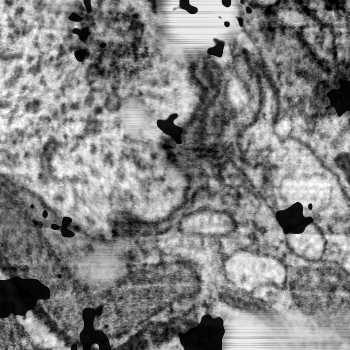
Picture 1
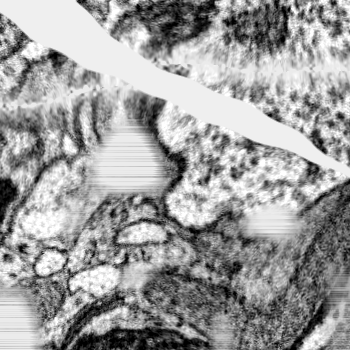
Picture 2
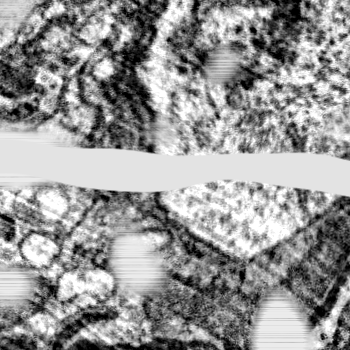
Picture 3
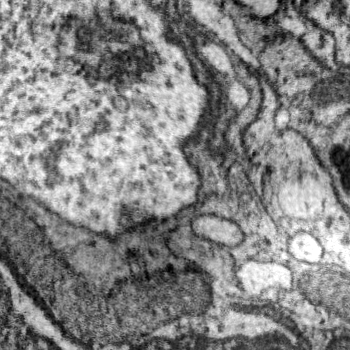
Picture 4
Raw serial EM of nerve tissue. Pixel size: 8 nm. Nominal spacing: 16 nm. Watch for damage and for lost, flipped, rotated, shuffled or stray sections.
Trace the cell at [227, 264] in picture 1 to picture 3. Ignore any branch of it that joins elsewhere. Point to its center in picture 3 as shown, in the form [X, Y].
[79, 281]

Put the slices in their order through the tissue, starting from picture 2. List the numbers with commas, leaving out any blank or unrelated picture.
2, 1, 4, 3

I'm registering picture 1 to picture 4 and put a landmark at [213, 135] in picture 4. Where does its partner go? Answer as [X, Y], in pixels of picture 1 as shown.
[207, 135]

